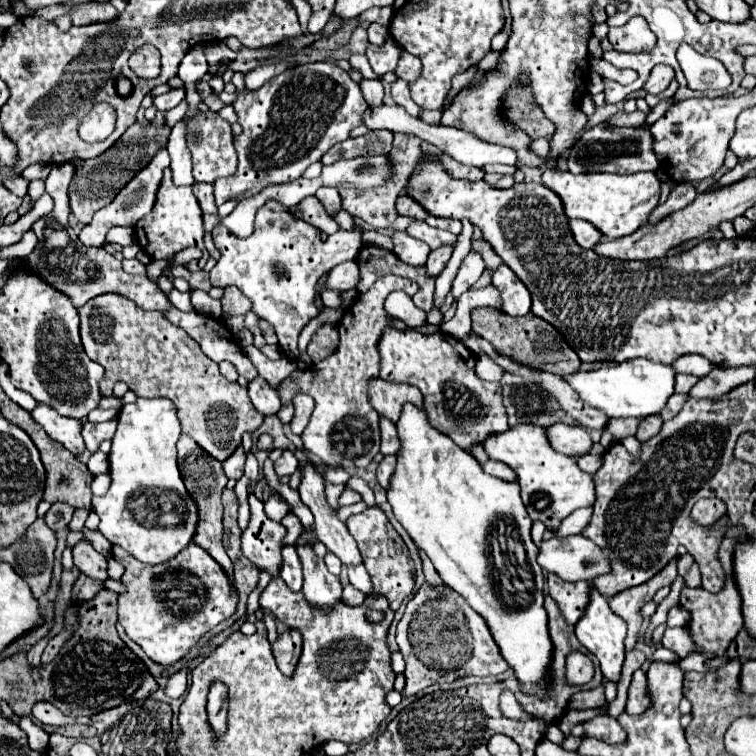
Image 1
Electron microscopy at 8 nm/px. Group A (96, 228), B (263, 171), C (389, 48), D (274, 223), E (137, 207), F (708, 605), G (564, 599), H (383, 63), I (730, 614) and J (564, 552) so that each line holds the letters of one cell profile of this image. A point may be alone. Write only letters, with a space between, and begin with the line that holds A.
A E
B
C H
D
F I
G
J

